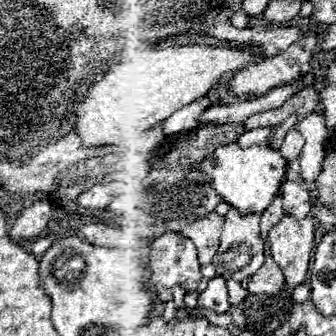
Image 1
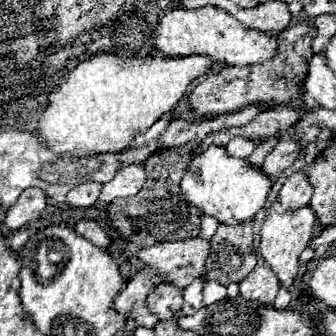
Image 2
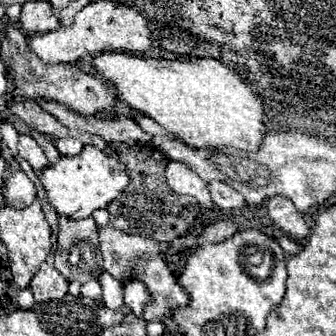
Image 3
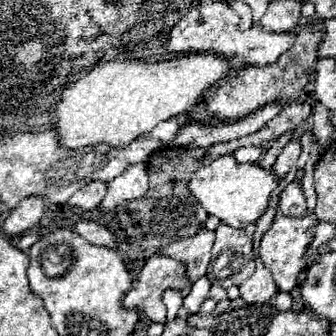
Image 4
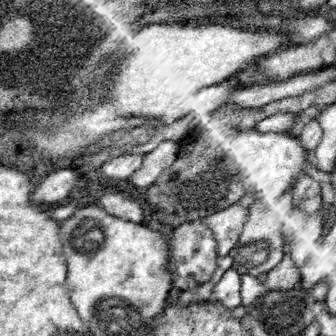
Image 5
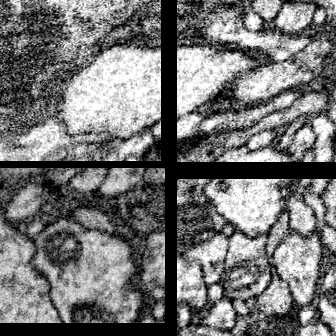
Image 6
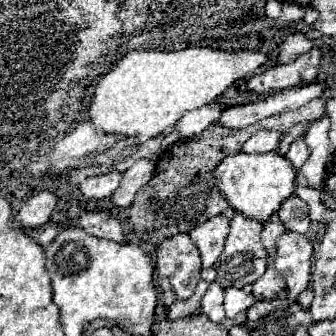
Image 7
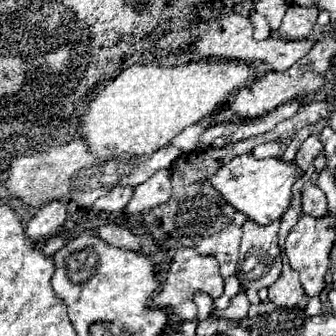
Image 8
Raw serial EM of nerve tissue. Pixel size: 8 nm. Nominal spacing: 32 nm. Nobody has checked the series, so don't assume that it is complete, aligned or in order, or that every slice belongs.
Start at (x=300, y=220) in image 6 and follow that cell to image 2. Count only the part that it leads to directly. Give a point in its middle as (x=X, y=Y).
(x=296, y=192)

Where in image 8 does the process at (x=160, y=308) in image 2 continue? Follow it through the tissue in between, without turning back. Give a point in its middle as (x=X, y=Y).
(x=205, y=301)

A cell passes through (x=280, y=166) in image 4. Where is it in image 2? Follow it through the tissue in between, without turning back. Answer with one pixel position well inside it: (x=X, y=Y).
(x=285, y=155)

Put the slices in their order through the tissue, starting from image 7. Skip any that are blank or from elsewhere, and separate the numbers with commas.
7, 5, 1, 6, 8, 4, 3, 2

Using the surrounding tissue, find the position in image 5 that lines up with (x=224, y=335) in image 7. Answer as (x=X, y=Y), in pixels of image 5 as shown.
(x=238, y=322)

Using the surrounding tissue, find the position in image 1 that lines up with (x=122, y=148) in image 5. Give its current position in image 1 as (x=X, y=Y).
(x=99, y=175)

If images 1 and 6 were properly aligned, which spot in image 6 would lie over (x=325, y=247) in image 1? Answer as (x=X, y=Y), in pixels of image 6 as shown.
(x=334, y=268)

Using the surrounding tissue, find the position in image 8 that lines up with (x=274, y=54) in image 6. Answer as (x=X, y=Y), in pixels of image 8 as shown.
(x=281, y=61)

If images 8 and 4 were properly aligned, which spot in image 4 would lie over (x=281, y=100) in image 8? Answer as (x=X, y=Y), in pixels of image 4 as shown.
(x=265, y=99)

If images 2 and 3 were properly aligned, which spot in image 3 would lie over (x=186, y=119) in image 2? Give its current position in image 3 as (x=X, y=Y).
(x=123, y=120)

